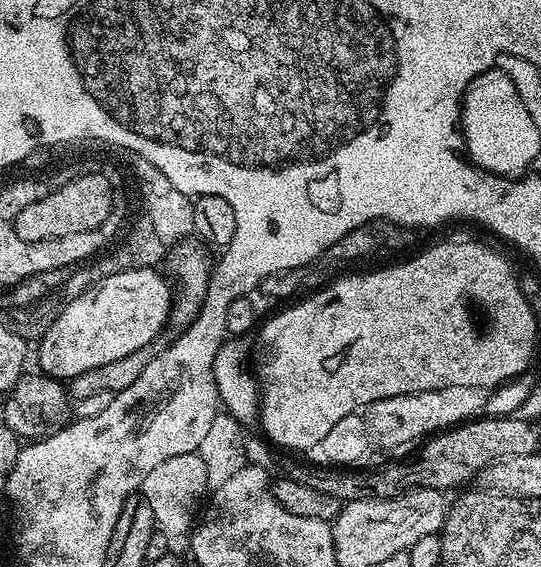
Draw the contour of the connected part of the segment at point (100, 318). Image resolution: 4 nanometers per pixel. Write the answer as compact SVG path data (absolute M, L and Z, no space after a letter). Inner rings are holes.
M143 267L142 269L130 269L126 273L114 273L110 277L106 277L102 282L94 284L86 293L82 293L76 299L69 299L63 305L64 308L59 308L56 320L46 329L44 336L38 340L38 347L40 347L40 367L39 370L45 375L51 375L53 379L61 381L71 381L74 377L78 377L82 373L86 373L90 369L98 369L98 365L110 365L110 361L118 361L122 357L126 357L135 351L143 351L151 348L152 342L156 339L156 334L163 329L164 323L169 322L172 313L172 296L174 294L173 288L170 286L169 280L163 274L159 275L159 270L151 267Z

